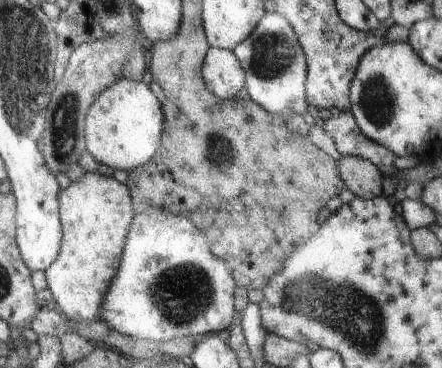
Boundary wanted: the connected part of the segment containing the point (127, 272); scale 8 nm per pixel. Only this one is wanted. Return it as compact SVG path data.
M155 207L136 215L125 263L105 299L102 319L123 335L159 343L227 329L235 321L231 271L223 259L209 251L207 237L197 231L187 214Z

